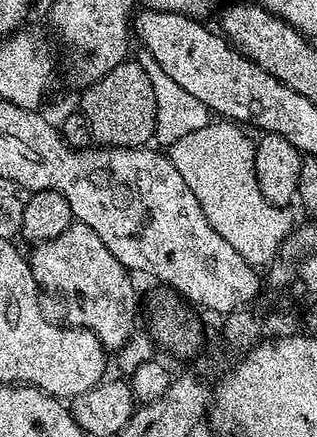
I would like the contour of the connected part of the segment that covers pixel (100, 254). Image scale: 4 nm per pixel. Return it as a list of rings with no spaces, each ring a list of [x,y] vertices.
[[[74,221],[70,227],[63,229],[63,233],[59,233],[59,237],[36,244],[32,250],[33,255],[28,256],[28,261],[33,275],[42,288],[54,287],[65,298],[65,315],[69,318],[66,320],[72,326],[95,333],[109,353],[118,351],[134,335],[136,327],[133,326],[139,323],[139,299],[137,303],[137,291],[133,288],[134,276],[114,257],[111,249],[99,241],[95,229],[87,229],[87,225]]]

